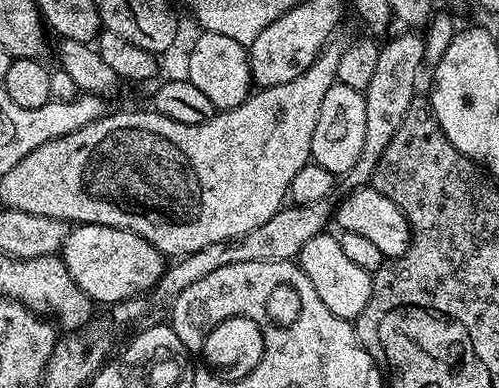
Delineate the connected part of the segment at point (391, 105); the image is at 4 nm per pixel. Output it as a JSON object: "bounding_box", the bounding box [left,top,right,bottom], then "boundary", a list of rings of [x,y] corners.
{"bounding_box":[340,30,426,193],"boundary":[[[418,30],[402,31],[406,32],[400,33],[399,36],[388,41],[387,44],[383,43],[378,49],[376,70],[372,73],[372,82],[368,82],[364,93],[366,98],[366,115],[368,117],[364,125],[364,150],[360,150],[360,159],[356,162],[356,166],[352,166],[352,170],[348,170],[341,177],[340,188],[343,188],[343,193],[355,192],[357,188],[367,187],[373,181],[374,171],[384,154],[384,150],[388,148],[388,142],[392,142],[392,138],[396,138],[396,130],[400,130],[400,122],[404,122],[404,114],[408,114],[408,110],[416,102],[414,87],[418,84],[418,71],[423,71],[424,68],[422,59],[424,58],[426,37]]]}

